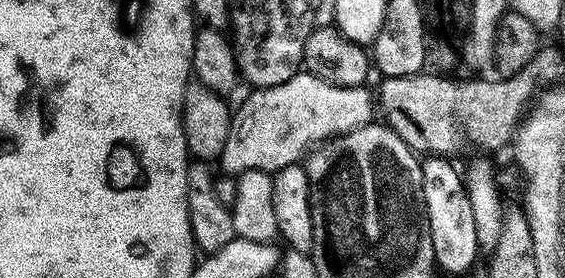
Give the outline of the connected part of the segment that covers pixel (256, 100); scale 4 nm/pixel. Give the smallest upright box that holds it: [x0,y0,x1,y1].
[218,73,378,177]

